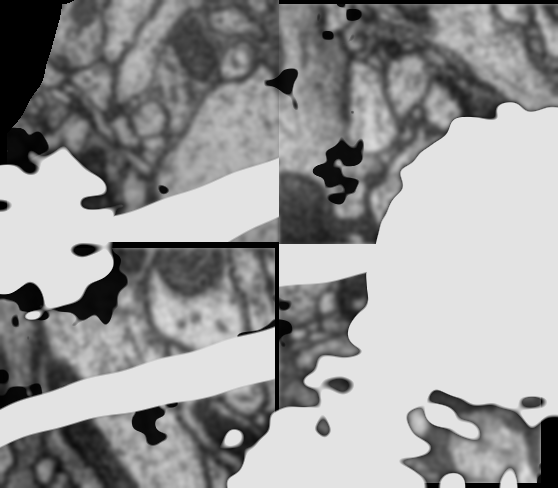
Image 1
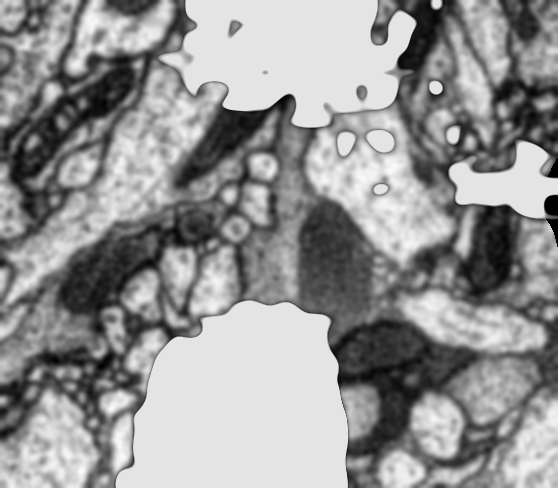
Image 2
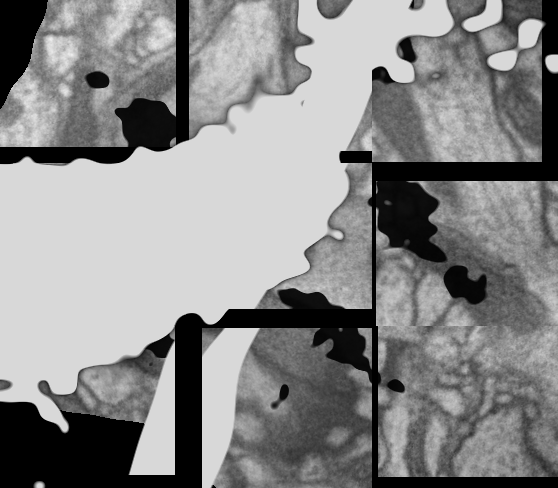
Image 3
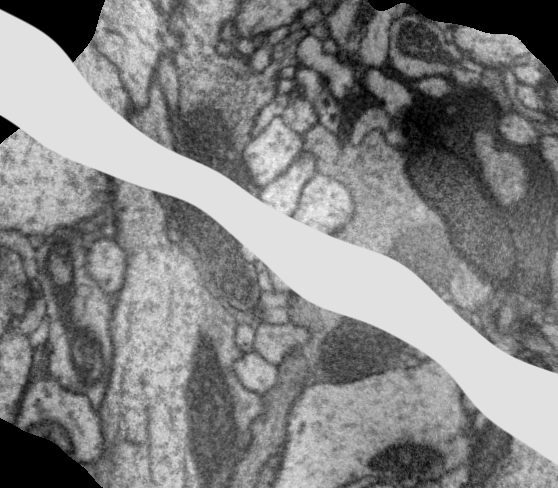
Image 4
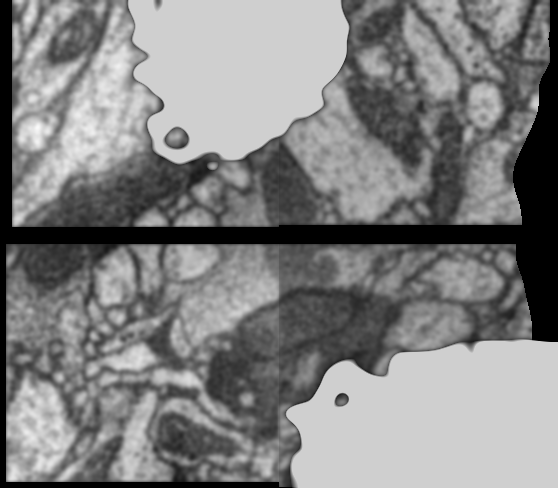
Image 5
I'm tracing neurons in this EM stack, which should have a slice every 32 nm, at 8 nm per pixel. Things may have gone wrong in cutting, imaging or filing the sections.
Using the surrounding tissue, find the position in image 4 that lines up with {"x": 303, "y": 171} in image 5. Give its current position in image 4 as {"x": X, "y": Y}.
{"x": 373, "y": 373}

